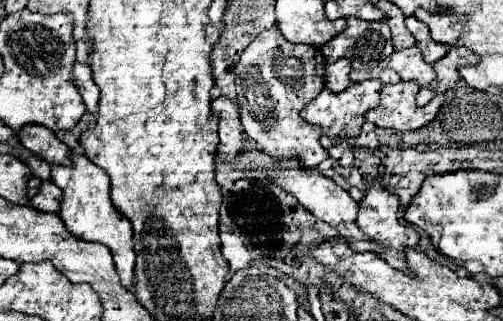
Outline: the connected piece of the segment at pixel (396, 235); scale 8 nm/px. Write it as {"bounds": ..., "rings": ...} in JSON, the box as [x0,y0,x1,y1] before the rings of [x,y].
{"bounds":[356,182,420,272],"rings":[[[374,182],[372,186],[366,188],[366,196],[360,202],[360,212],[358,212],[356,222],[358,222],[360,230],[364,230],[364,234],[368,234],[372,240],[376,240],[388,248],[384,254],[380,254],[384,260],[388,260],[394,268],[408,272],[408,264],[406,264],[406,256],[404,256],[402,248],[416,248],[420,244],[420,234],[412,226],[400,226],[398,212],[400,212],[398,198],[394,194],[390,194],[388,190],[384,190],[378,182]]]}

